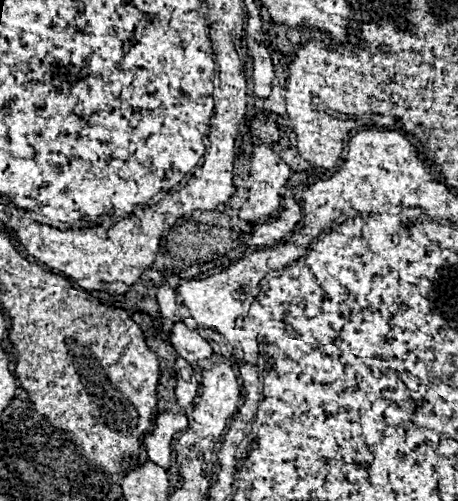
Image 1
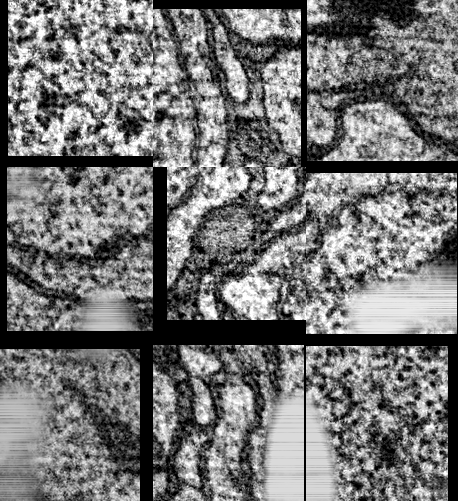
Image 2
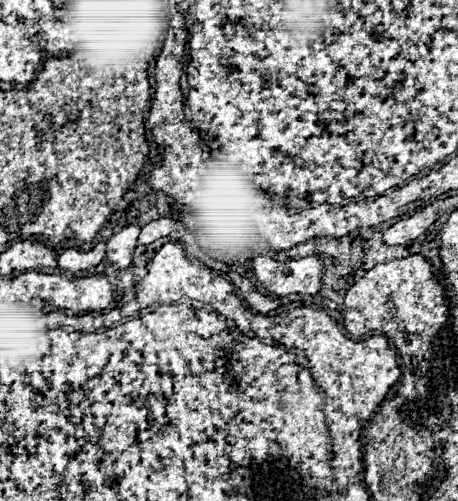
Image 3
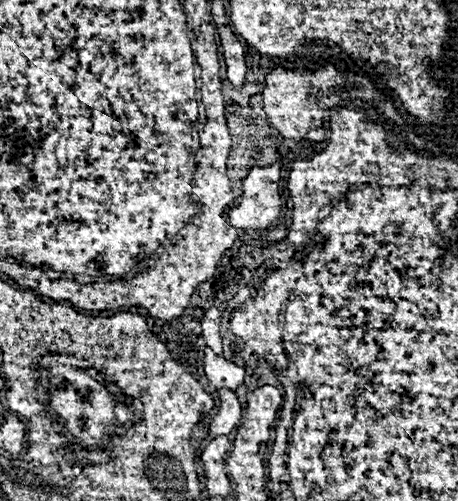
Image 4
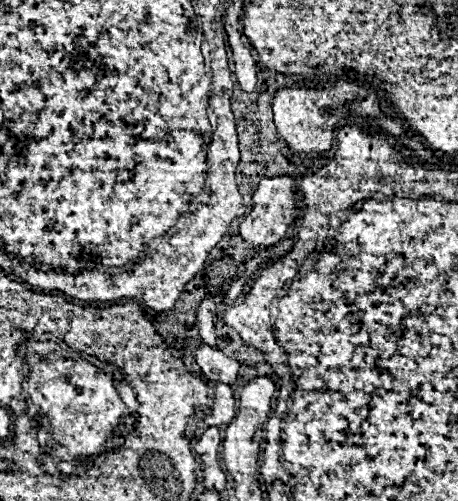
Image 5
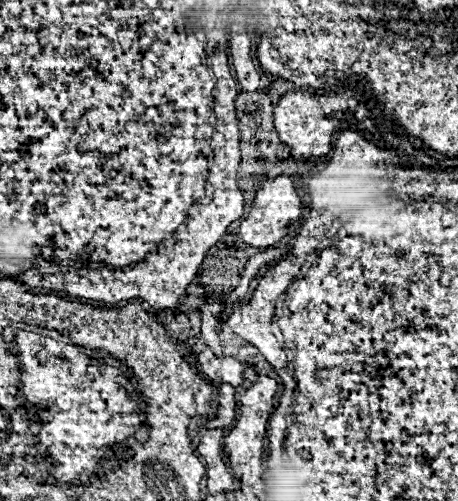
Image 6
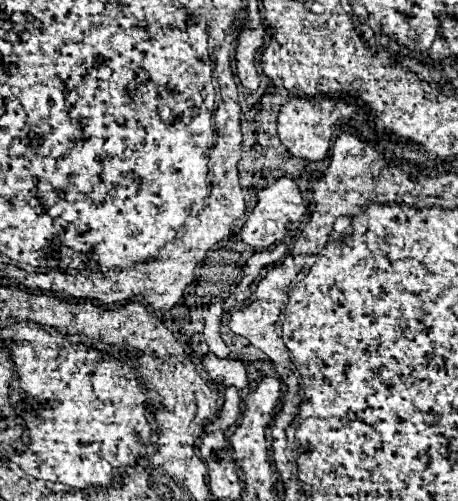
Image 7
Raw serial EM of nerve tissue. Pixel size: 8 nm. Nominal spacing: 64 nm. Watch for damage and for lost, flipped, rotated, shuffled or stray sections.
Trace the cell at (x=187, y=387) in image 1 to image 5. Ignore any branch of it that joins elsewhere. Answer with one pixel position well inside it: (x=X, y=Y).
(x=223, y=412)

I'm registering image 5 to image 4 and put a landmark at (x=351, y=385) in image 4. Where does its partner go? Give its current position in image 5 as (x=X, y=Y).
(x=342, y=376)

